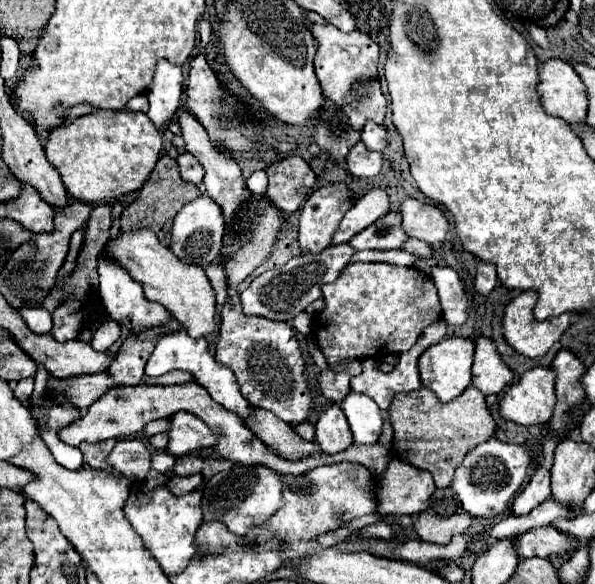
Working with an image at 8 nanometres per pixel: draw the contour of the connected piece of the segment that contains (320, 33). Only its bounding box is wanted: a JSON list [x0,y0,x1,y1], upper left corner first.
[309,24,387,132]

